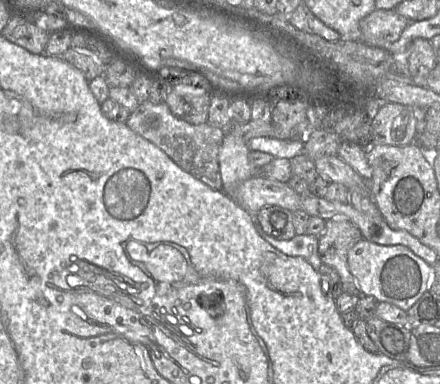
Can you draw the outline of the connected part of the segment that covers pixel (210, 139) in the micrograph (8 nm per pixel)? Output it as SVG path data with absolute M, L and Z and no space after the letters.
M150 100L140 103L125 124L164 151L185 172L213 190L223 190L218 156L225 129L212 126L208 122L190 124L177 118L166 102L154 104Z

